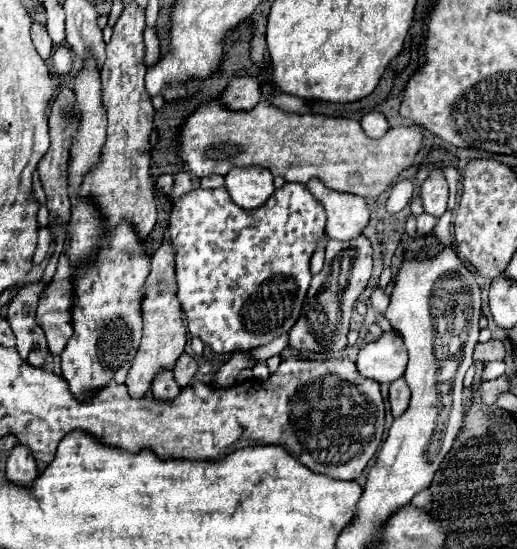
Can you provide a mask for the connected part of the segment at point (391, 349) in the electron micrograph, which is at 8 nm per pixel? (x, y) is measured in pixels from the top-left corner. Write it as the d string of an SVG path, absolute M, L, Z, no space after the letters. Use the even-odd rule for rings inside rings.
M393 330L383 332L383 336L365 348L357 356L357 368L361 376L377 380L379 384L389 384L403 376L407 366L407 348L401 336Z

